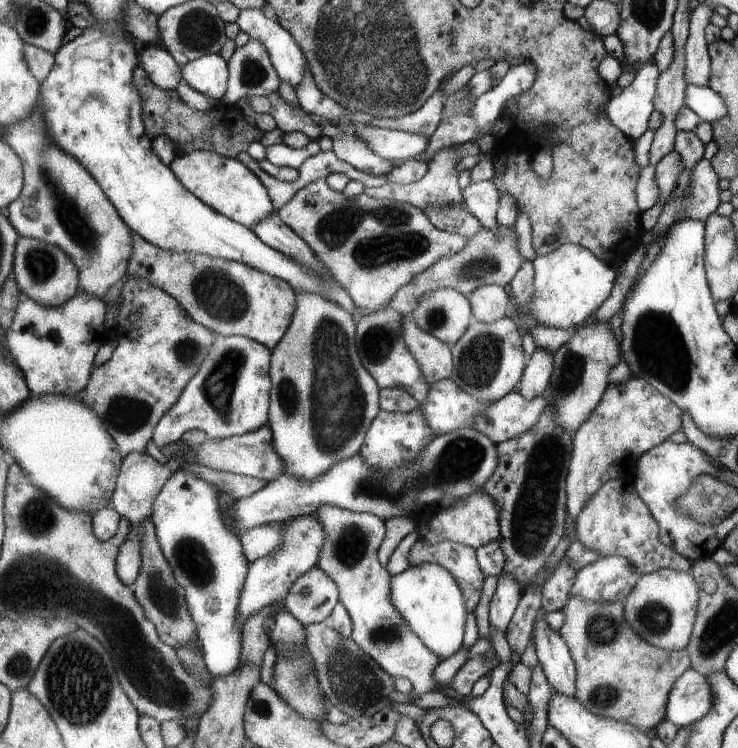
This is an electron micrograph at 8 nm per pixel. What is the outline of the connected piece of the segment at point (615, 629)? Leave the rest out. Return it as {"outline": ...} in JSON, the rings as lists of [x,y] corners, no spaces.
{"outline":[[[569,597],[565,606],[565,623],[560,630],[562,638],[572,651],[577,665],[577,692],[575,697],[586,708],[599,717],[624,721],[647,732],[667,717],[669,694],[676,680],[692,666],[689,650],[659,649],[638,636],[625,618],[623,601],[592,602],[578,597]]]}

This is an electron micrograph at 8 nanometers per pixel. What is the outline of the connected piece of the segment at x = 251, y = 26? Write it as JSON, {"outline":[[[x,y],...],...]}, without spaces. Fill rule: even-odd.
{"outline":[[[242,9],[236,24],[262,43],[282,81],[296,88],[302,79],[312,77],[305,72],[305,54],[294,37],[280,23],[266,18],[262,9]]]}

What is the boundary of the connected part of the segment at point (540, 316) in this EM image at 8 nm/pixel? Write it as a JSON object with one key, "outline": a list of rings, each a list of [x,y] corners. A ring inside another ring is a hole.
{"outline":[[[566,243],[553,250],[552,253],[538,255],[533,264],[536,268],[533,282],[535,291],[530,296],[531,301],[519,309],[519,319],[534,321],[538,324],[542,323],[559,329],[568,330],[573,326],[580,326],[588,320],[608,300],[618,280],[617,267],[600,260],[591,250],[576,243]]]}

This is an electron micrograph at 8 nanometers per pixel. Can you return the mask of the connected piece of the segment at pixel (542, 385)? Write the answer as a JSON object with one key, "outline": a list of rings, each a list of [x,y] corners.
{"outline":[[[537,348],[529,358],[524,376],[521,377],[514,392],[520,393],[526,400],[546,395],[545,390],[554,370],[553,354],[546,349]]]}

